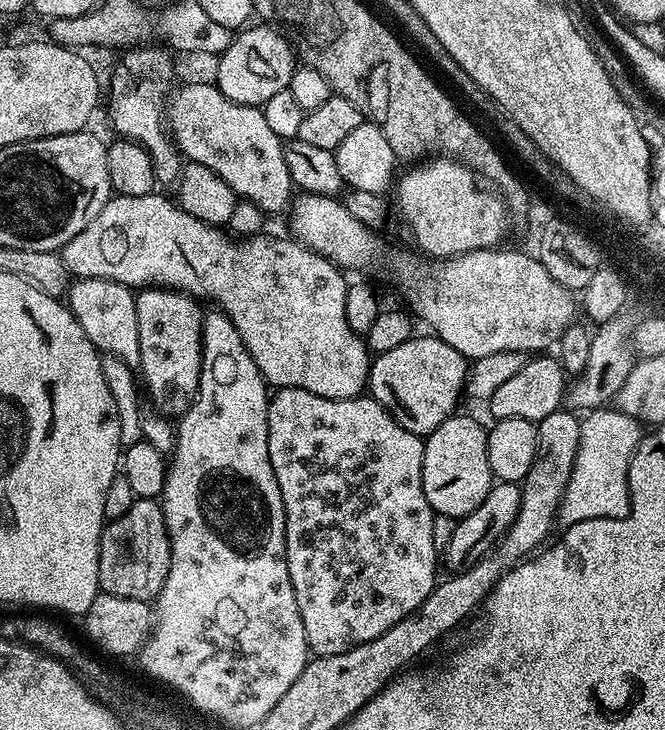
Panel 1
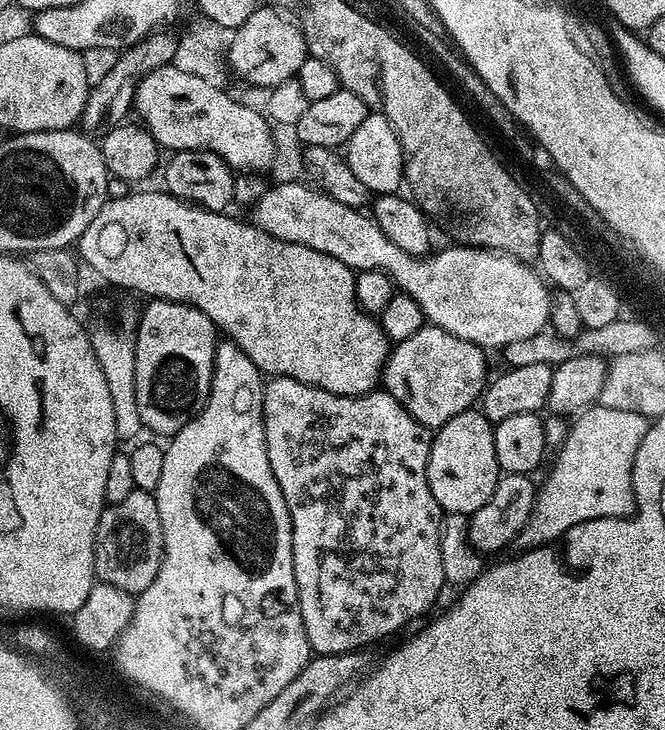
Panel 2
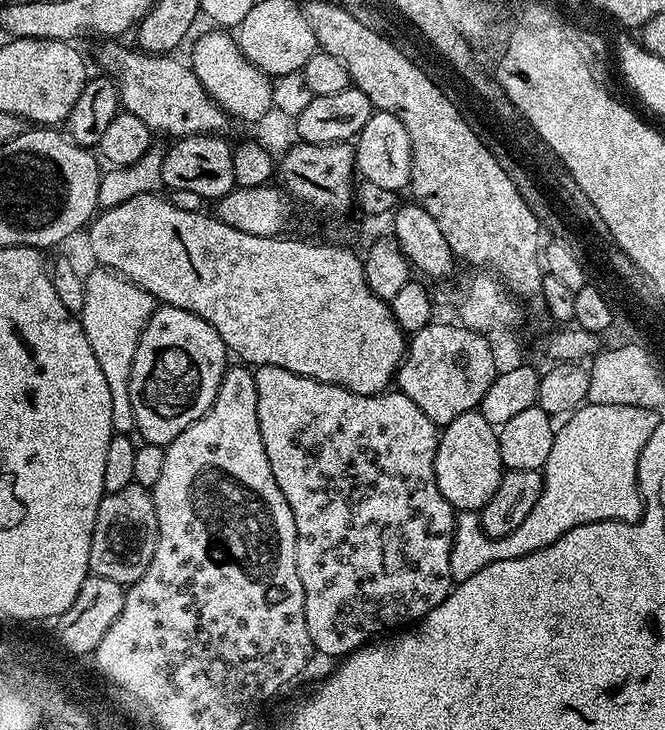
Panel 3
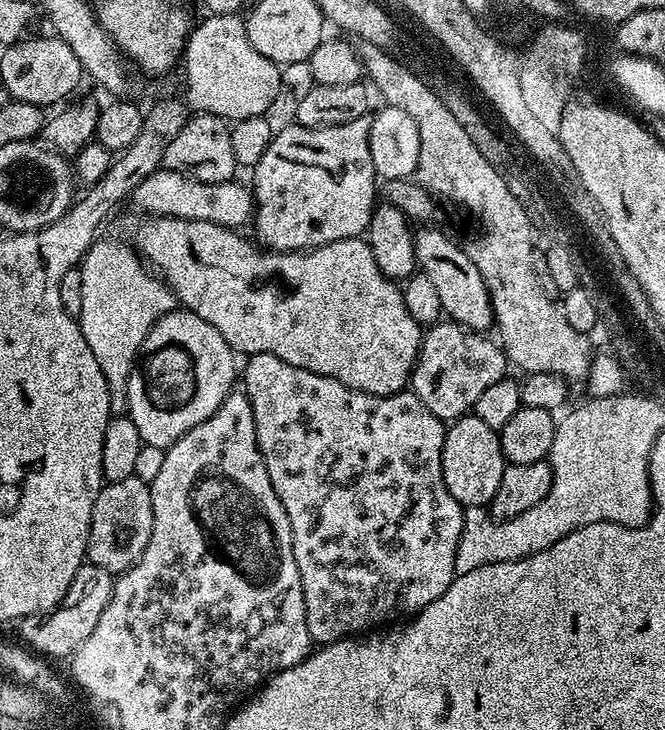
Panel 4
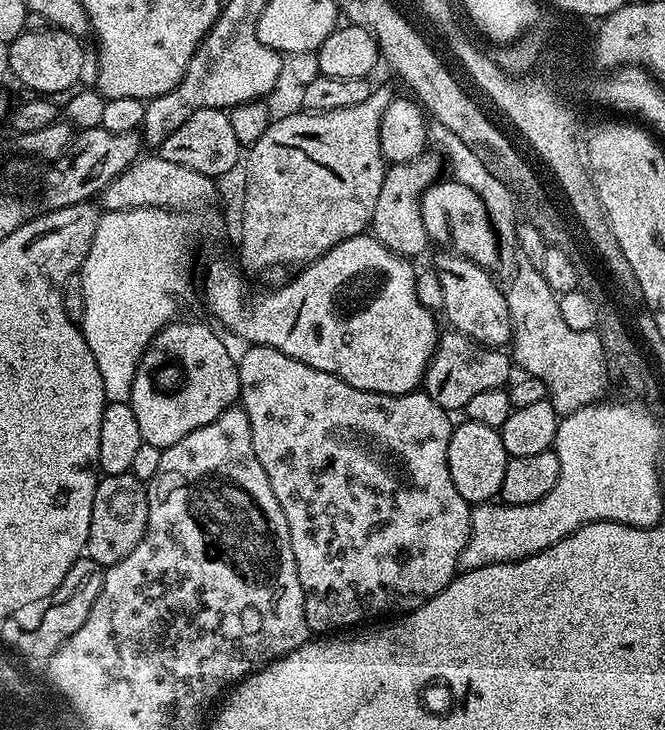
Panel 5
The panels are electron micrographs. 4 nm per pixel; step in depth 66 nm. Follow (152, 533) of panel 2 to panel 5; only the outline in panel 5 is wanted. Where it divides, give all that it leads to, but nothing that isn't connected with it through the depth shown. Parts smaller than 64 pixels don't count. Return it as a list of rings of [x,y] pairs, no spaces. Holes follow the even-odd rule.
[[[123,472],[113,476],[101,475],[96,481],[94,506],[90,510],[90,534],[88,535],[86,555],[102,566],[122,562],[122,558],[126,558],[126,554],[130,554],[130,550],[134,550],[134,546],[138,546],[138,542],[144,537],[147,521],[148,489],[145,481],[139,480],[131,472]]]

